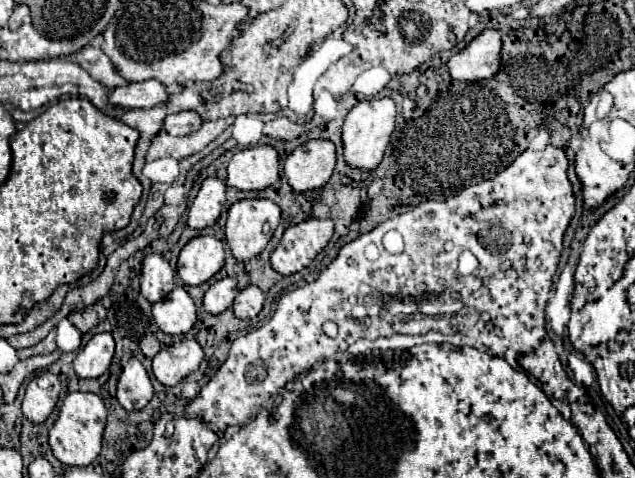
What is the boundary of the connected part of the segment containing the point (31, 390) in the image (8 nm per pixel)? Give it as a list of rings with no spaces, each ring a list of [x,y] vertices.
[[[43,370],[41,374],[37,374],[25,390],[23,398],[25,418],[29,418],[33,424],[45,422],[59,400],[59,392],[61,392],[61,382],[53,372]]]

